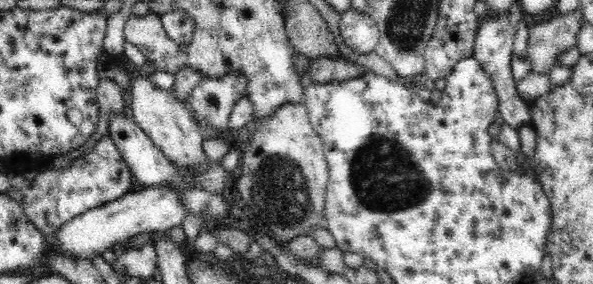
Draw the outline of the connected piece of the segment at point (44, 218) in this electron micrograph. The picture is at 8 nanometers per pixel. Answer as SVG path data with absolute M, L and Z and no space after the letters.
M107 135L103 136L85 155L63 169L45 168L32 184L21 189L21 207L26 217L43 234L56 233L74 217L111 203L131 191L131 172L121 152Z

